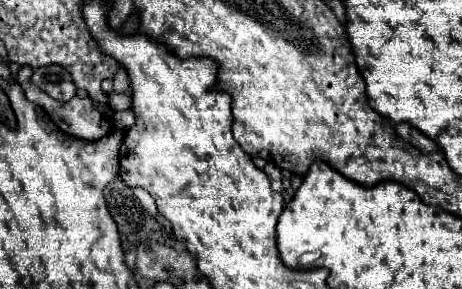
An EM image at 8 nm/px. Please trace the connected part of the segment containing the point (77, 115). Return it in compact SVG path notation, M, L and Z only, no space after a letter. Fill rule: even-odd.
M20 71L18 73L18 81L20 81L20 87L24 89L26 97L32 103L40 105L64 133L74 135L78 139L86 139L86 141L96 141L96 139L110 133L110 129L112 129L110 121L106 121L92 107L90 99L74 97L68 103L60 103L60 101L48 97L44 91L36 89L36 85L32 85L28 81L26 73L30 75L30 71Z

